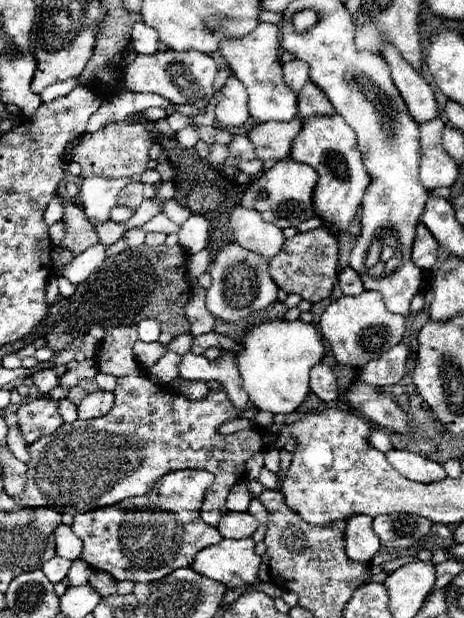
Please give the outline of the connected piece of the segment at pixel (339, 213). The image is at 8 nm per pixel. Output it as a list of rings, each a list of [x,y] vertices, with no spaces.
[[[334,115],[332,119],[304,119],[304,127],[296,137],[290,157],[298,163],[310,165],[318,173],[318,183],[312,193],[316,217],[322,219],[324,227],[336,229],[336,233],[346,233],[362,205],[364,191],[370,183],[370,177],[364,171],[360,159],[356,131],[352,131],[352,127],[348,127],[340,115]]]

